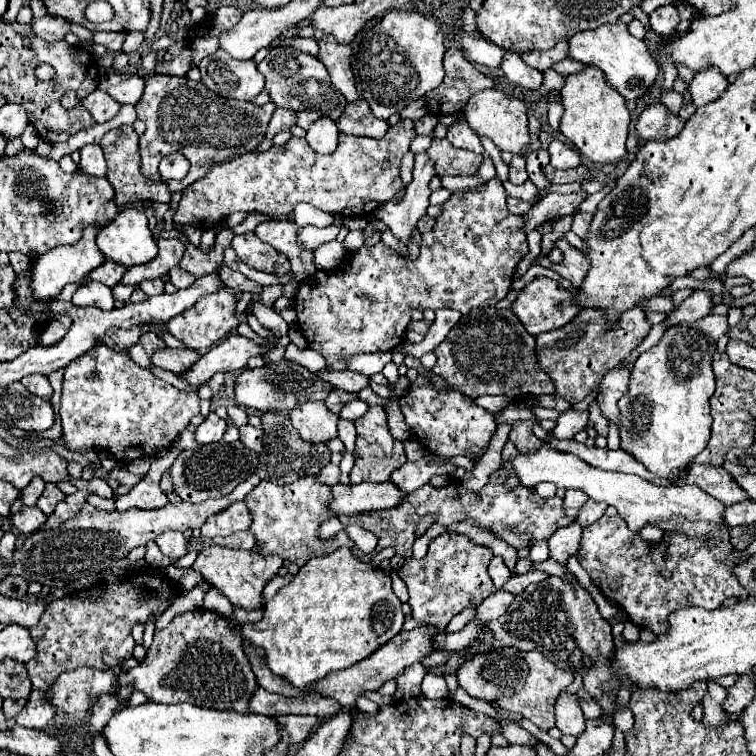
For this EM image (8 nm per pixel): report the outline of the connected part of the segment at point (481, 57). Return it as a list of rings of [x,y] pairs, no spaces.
[[[459,33],[459,45],[469,53],[469,59],[485,67],[499,67],[505,53],[501,47],[493,45],[489,39],[475,39],[465,33]]]

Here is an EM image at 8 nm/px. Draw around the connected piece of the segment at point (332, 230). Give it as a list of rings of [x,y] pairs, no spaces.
[[[307,225],[299,229],[297,239],[301,241],[301,245],[305,245],[305,249],[315,251],[317,247],[321,247],[323,243],[329,243],[333,239],[337,239],[337,225],[331,227],[315,227],[315,225]]]

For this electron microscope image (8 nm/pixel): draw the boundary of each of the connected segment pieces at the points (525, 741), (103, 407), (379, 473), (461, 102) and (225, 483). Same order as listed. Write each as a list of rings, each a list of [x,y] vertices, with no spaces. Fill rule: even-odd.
[[[499,721],[501,725],[501,733],[503,737],[509,741],[509,745],[535,745],[537,739],[533,735],[529,735],[525,729],[521,729],[517,723],[509,723],[509,721]]]
[[[99,345],[89,349],[89,353],[83,353],[81,357],[77,357],[77,361],[71,361],[65,367],[59,417],[63,423],[63,437],[71,451],[109,451],[111,455],[115,455],[117,461],[127,463],[137,457],[155,455],[157,451],[167,449],[189,425],[189,421],[199,413],[199,401],[201,399],[197,393],[179,391],[173,385],[155,377],[149,369],[141,369],[129,357],[129,353],[117,353],[107,345]]]
[[[371,405],[369,411],[359,417],[355,421],[357,427],[357,443],[355,443],[355,451],[361,457],[355,467],[349,473],[351,483],[363,483],[363,481],[371,481],[371,483],[383,483],[389,481],[389,475],[399,469],[407,459],[405,459],[405,451],[403,451],[403,443],[393,439],[387,427],[387,413],[381,405]]]
[[[449,47],[445,51],[445,79],[443,83],[425,95],[431,115],[459,113],[467,105],[467,99],[483,89],[493,87],[493,79],[477,71],[463,55],[461,49]]]
[[[241,441],[235,443],[213,443],[213,445],[199,445],[197,449],[185,449],[177,455],[175,463],[169,467],[171,483],[175,493],[189,503],[201,503],[205,499],[217,499],[231,493],[245,477],[257,471],[259,455],[251,449],[245,449]]]

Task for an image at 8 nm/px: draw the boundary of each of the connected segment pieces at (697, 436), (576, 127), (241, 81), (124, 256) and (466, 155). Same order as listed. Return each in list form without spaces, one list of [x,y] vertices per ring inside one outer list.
[[[707,315],[695,321],[693,325],[671,325],[661,341],[639,355],[631,367],[629,391],[619,401],[621,409],[621,449],[631,453],[657,477],[677,479],[677,473],[683,471],[689,461],[701,453],[711,437],[711,409],[709,399],[715,393],[715,377],[711,369],[713,353],[717,351],[717,341],[729,331],[727,315]]]
[[[585,69],[577,75],[567,75],[561,89],[561,103],[565,113],[561,117],[561,133],[577,147],[577,151],[593,163],[617,163],[627,155],[625,141],[629,137],[631,115],[625,99],[607,85],[599,69]]]
[[[217,49],[199,63],[201,81],[217,95],[241,101],[253,101],[265,87],[257,63],[253,59],[239,61]]]
[[[123,209],[97,235],[97,247],[105,259],[125,267],[143,265],[157,255],[157,243],[147,225],[147,217],[137,209]]]
[[[433,139],[431,147],[427,149],[427,155],[431,157],[431,161],[435,161],[435,173],[439,177],[475,175],[483,161],[483,155],[465,151],[465,149],[457,149],[449,145],[447,139]]]

